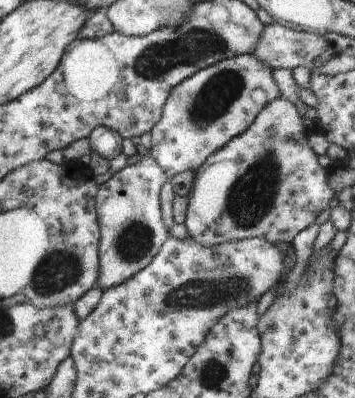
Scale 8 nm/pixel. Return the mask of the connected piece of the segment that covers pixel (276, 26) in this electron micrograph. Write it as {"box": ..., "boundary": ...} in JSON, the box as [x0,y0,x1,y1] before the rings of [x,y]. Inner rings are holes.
{"box":[251,22,326,71],"boundary":[[[274,22],[264,25],[261,38],[251,54],[273,71],[280,68],[293,70],[300,66],[311,67],[325,49],[326,42],[321,35]]]}

